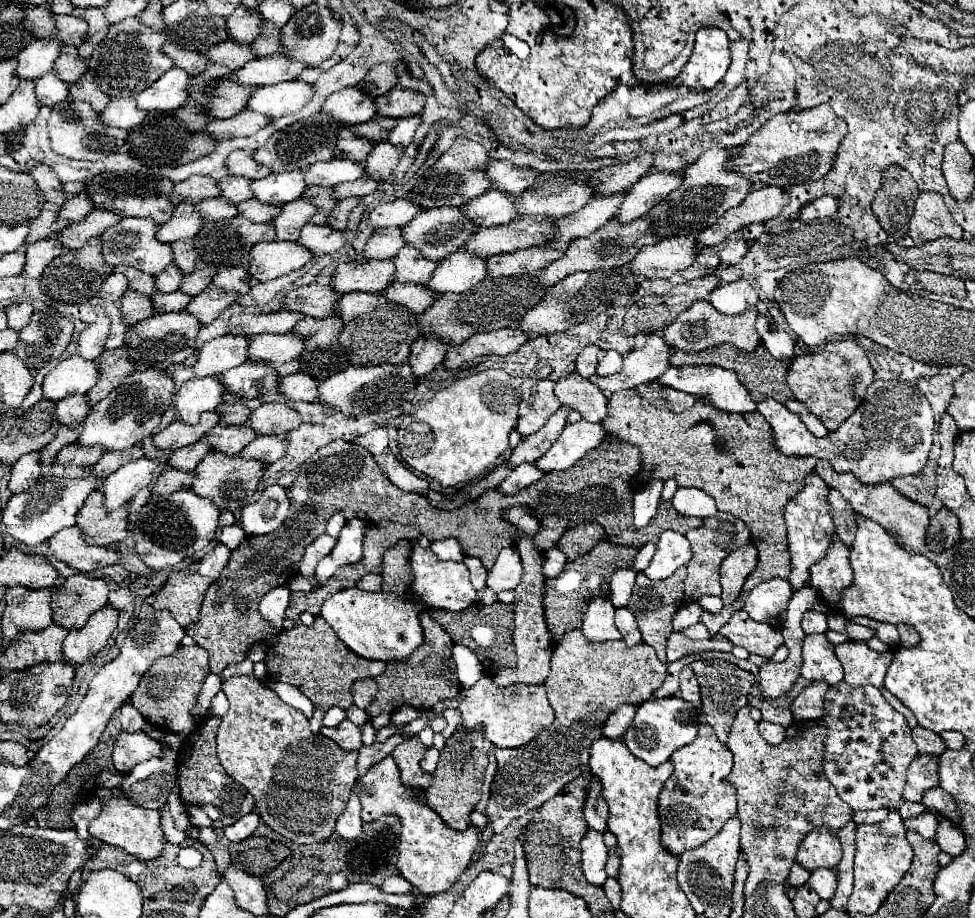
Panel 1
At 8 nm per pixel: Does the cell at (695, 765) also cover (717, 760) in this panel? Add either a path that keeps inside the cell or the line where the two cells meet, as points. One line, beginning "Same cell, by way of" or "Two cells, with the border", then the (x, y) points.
Same cell, by way of (706, 759)

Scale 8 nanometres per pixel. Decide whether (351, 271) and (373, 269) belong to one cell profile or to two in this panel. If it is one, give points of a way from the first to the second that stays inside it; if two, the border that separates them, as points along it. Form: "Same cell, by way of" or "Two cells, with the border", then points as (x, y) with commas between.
Same cell, by way of (362, 273)

